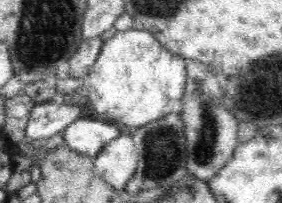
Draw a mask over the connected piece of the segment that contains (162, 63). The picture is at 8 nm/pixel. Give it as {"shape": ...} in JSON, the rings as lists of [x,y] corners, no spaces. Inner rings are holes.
{"shape":[[[125,30],[108,38],[101,47],[95,64],[91,66],[89,74],[83,77],[86,93],[84,99],[91,102],[93,110],[103,118],[117,120],[123,126],[145,126],[149,122],[158,121],[171,112],[180,112],[182,97],[184,96],[187,79],[185,59],[173,56],[148,30]]]}

